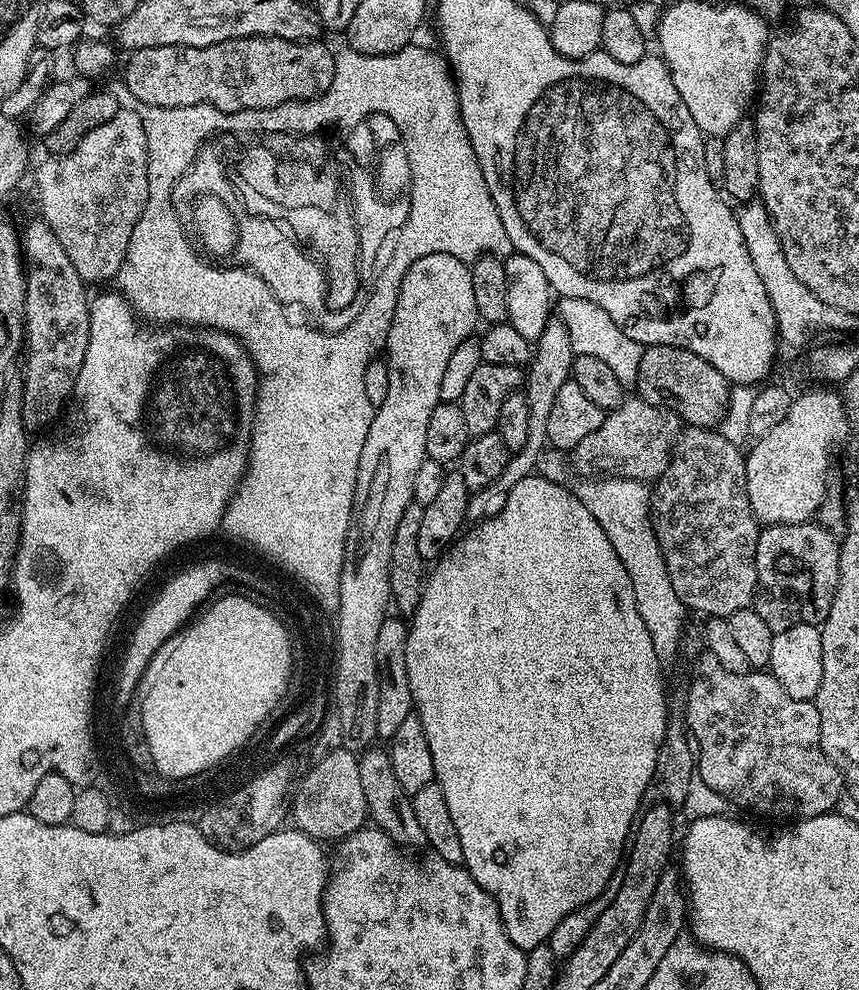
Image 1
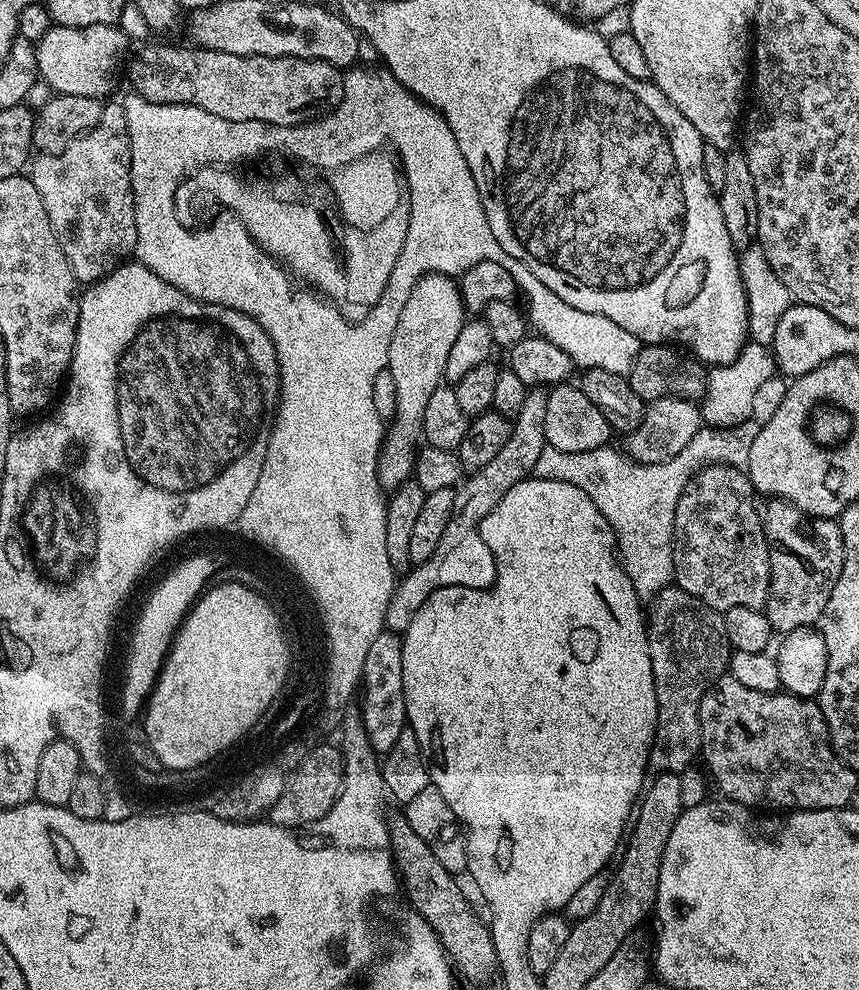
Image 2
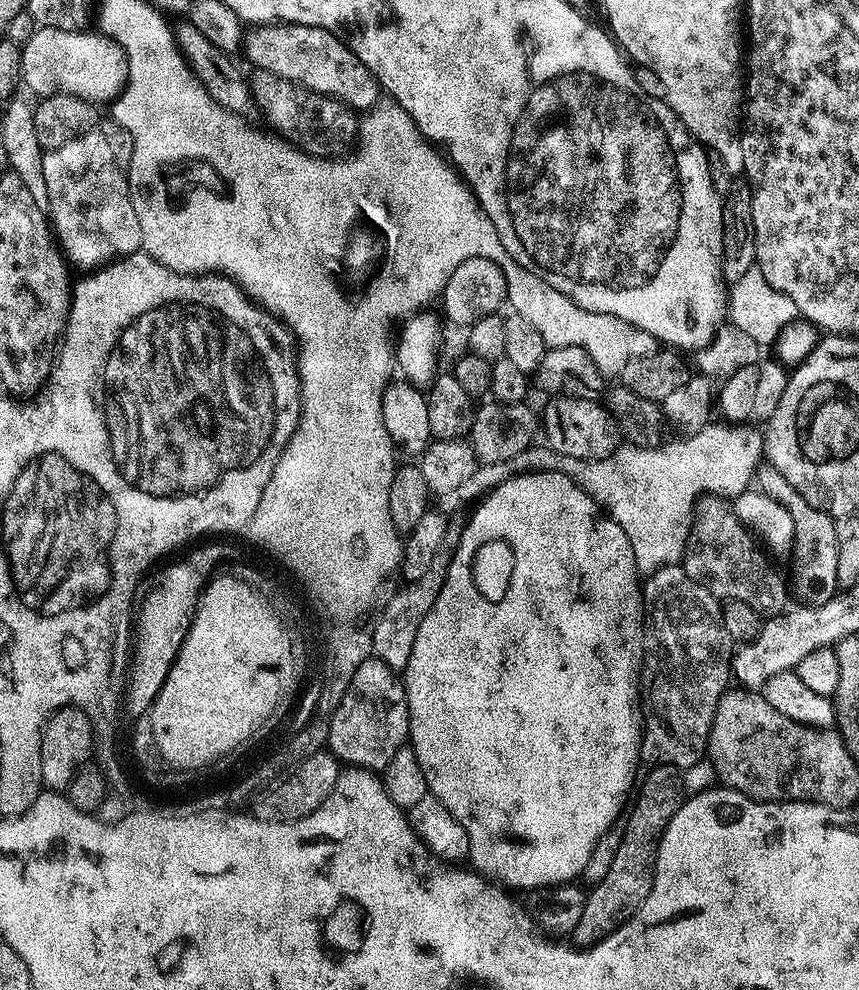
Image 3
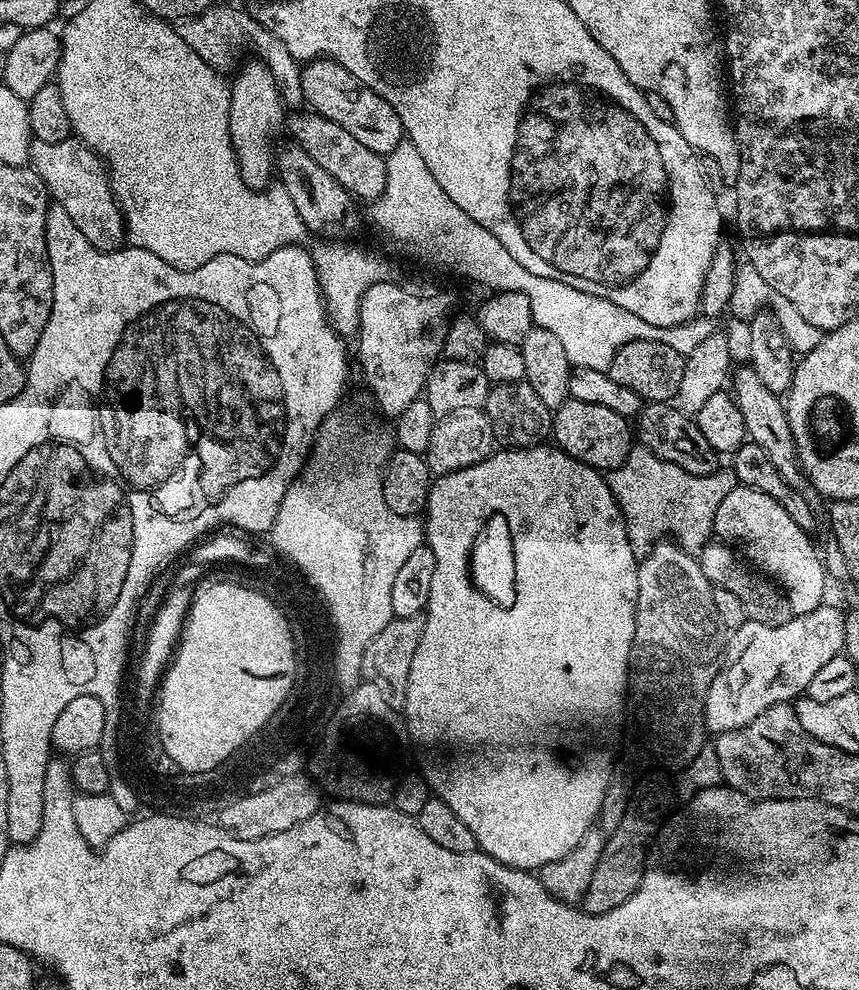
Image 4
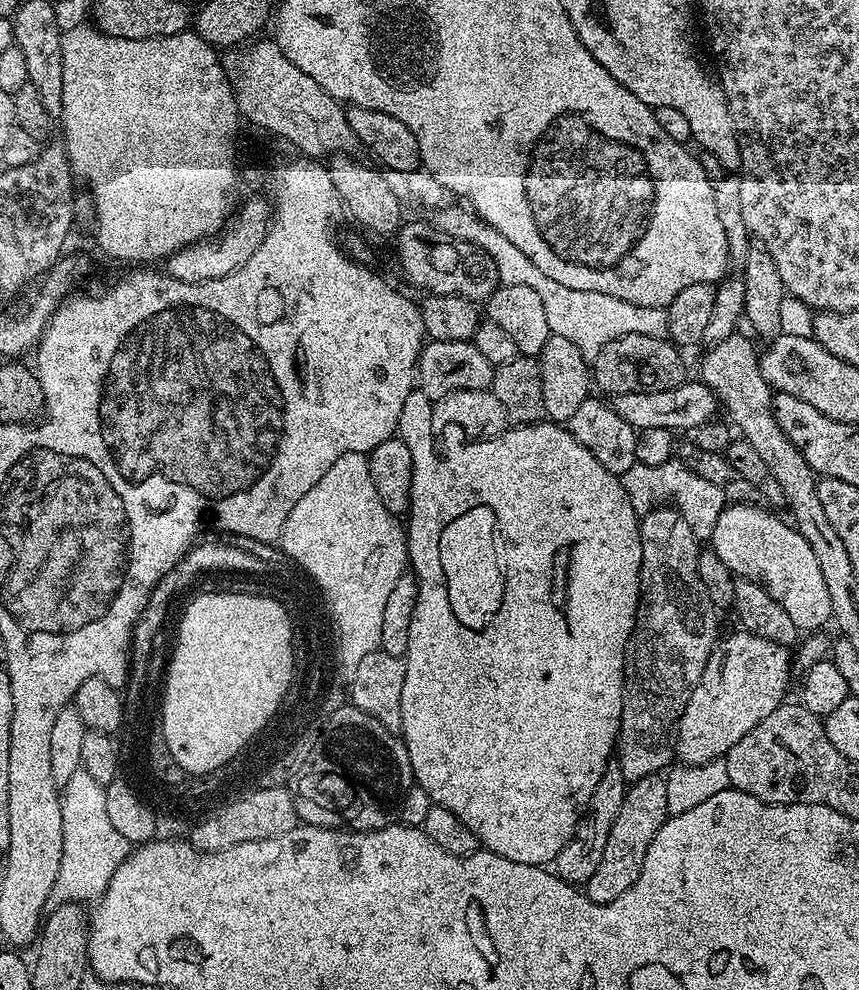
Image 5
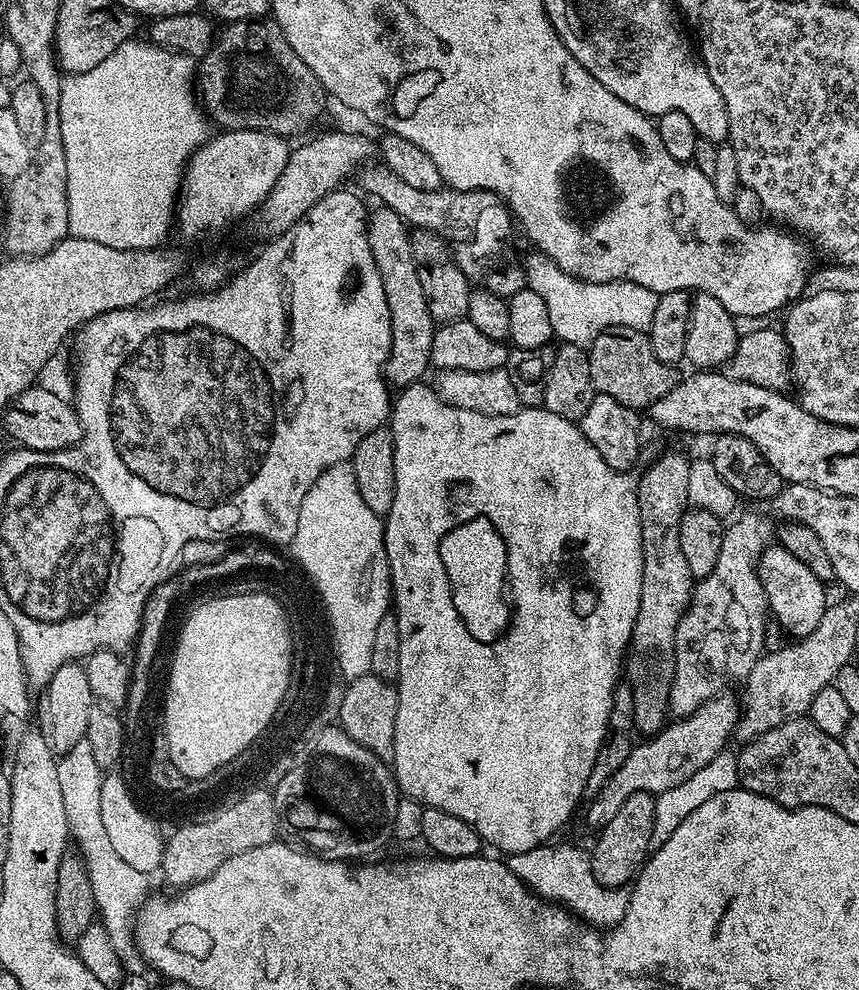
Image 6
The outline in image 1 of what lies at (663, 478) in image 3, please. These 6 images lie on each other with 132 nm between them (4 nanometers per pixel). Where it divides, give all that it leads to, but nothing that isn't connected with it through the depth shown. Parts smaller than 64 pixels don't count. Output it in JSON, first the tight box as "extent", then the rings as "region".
{"extent":[542,450,686,666],"region":[[[560,450],[543,453],[542,472],[555,484],[567,485],[568,479],[574,477],[570,490],[580,499],[582,506],[586,506],[586,510],[594,514],[602,530],[606,530],[606,538],[610,538],[614,554],[622,558],[622,566],[626,566],[630,586],[634,590],[638,614],[642,614],[642,622],[646,622],[646,630],[650,630],[654,654],[658,654],[661,666],[668,666],[680,648],[680,631],[684,628],[686,609],[684,603],[674,594],[674,582],[670,582],[668,567],[658,546],[656,532],[652,528],[653,493],[649,485],[642,480],[631,480],[629,476],[574,475],[569,457]]]}

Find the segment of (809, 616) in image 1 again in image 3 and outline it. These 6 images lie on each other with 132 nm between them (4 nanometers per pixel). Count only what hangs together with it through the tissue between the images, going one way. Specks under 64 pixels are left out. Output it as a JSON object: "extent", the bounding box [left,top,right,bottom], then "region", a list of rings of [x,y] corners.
{"extent":[754,462,838,605],"region":[[[764,462],[757,467],[754,475],[754,484],[759,492],[766,494],[770,498],[774,498],[774,502],[778,502],[782,506],[786,506],[786,514],[790,516],[790,522],[794,522],[794,542],[792,543],[791,557],[796,558],[796,586],[800,590],[801,601],[807,602],[809,605],[825,604],[832,596],[836,595],[838,585],[838,538],[836,537],[836,520],[827,516],[822,510],[818,510],[814,506],[810,506],[810,502],[806,502],[806,498],[802,498],[802,494],[798,494],[798,490],[794,490],[794,486],[790,486],[790,482],[786,482],[786,477],[774,470],[774,466]]]}

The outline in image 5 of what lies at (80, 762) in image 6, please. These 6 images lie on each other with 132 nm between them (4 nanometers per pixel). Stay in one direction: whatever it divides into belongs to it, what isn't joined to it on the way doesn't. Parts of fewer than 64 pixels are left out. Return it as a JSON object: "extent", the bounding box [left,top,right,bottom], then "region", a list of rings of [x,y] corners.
{"extent":[51,767,130,902],"region":[[[77,767],[74,774],[70,774],[70,782],[66,782],[66,786],[60,792],[60,809],[62,810],[62,862],[60,863],[60,869],[58,870],[58,878],[56,879],[56,885],[52,887],[51,899],[56,902],[85,902],[84,900],[92,900],[92,902],[99,901],[100,897],[104,895],[104,892],[110,886],[110,878],[114,878],[114,870],[118,870],[118,866],[122,866],[122,862],[130,851],[130,843],[114,828],[112,822],[110,822],[109,811],[106,810],[107,794],[105,792],[105,785],[98,783],[91,774],[86,774],[86,770],[81,767]]]}

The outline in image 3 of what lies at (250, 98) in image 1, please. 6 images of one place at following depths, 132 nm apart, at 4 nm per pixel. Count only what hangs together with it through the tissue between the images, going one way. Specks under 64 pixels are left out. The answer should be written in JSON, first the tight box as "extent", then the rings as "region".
{"extent":[251,70,358,158],"region":[[[256,70],[251,74],[252,97],[263,119],[266,122],[268,119],[273,133],[279,134],[309,156],[344,158],[353,151],[352,143],[358,140],[358,118],[356,122],[357,113],[347,104],[340,103],[333,96],[323,96],[299,84],[291,84],[273,72]]]}

